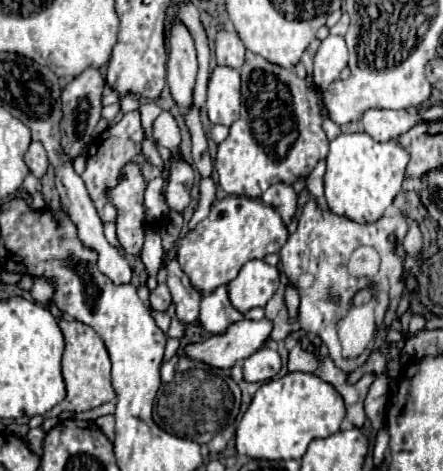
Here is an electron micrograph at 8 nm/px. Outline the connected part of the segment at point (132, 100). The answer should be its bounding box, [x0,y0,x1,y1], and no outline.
[109,96,141,127]

